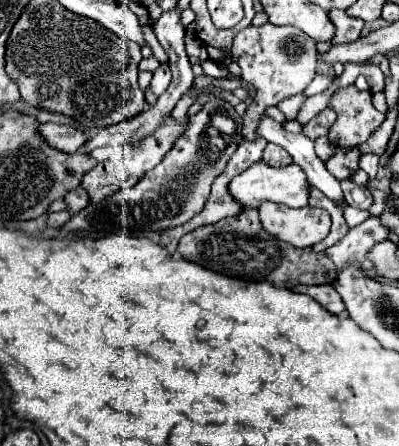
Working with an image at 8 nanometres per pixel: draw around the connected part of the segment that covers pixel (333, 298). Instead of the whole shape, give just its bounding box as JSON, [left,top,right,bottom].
[294,285,344,315]

